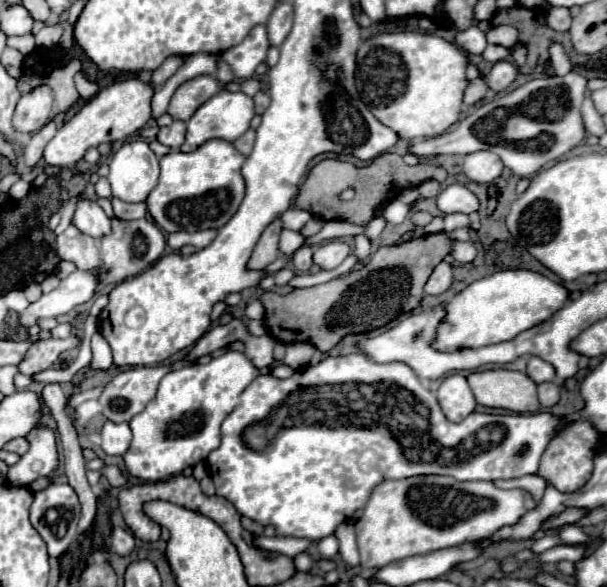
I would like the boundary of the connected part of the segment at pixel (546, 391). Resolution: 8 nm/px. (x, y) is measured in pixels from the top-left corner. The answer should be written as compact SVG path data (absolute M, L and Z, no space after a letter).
M556 382L538 384L538 398L540 398L540 404L546 406L546 408L558 404L558 400L560 400L560 386Z

